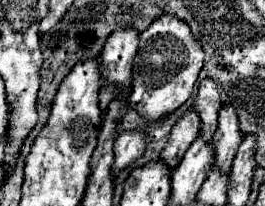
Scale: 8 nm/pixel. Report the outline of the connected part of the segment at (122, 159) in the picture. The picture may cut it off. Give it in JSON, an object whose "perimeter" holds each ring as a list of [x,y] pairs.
{"perimeter":[[[124,131],[118,135],[118,141],[114,143],[114,167],[112,175],[118,177],[128,165],[132,165],[136,159],[144,155],[146,147],[146,135],[142,131]]]}

